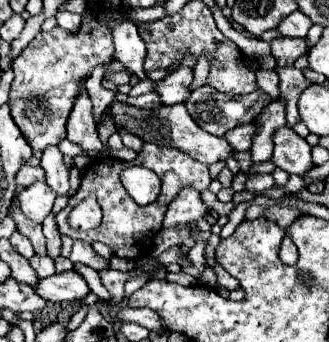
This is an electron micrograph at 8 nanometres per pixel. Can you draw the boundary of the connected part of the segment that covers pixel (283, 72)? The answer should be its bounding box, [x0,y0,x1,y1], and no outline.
[276,66,312,126]

